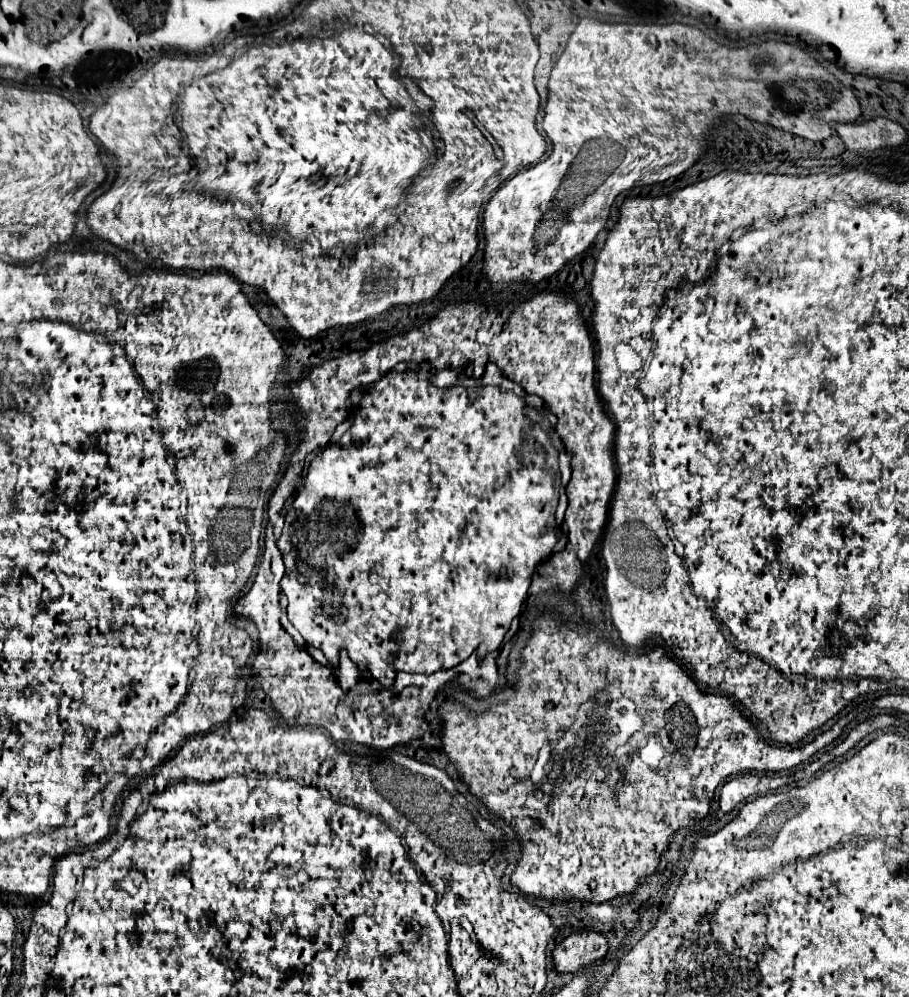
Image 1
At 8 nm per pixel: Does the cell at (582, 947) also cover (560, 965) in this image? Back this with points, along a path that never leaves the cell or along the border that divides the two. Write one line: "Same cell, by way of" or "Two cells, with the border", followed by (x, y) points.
Same cell, by way of (571, 954)

